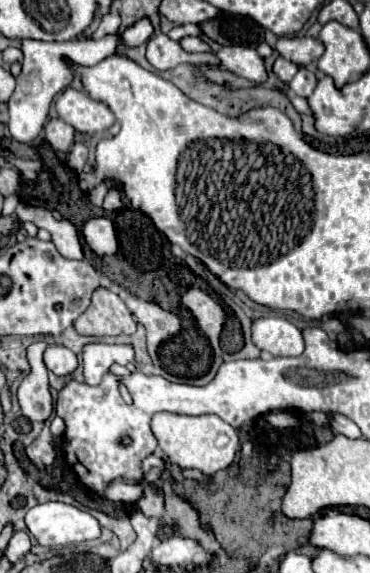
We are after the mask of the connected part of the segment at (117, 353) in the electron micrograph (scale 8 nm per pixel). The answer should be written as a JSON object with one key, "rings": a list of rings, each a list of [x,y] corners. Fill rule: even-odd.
{"rings":[[[89,342],[83,346],[83,374],[85,382],[95,386],[101,382],[101,376],[109,372],[111,364],[127,366],[135,356],[131,344],[103,344],[103,342]]]}

